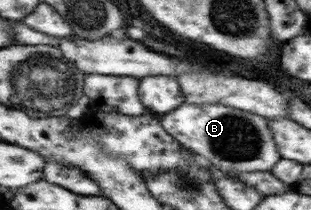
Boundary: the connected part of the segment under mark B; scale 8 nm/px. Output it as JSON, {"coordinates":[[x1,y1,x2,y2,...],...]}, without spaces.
{"coordinates":[[221,103,183,104,175,112,160,118,167,134,199,158,223,172,267,172,281,160,277,141,269,120,258,113,247,112]]}

